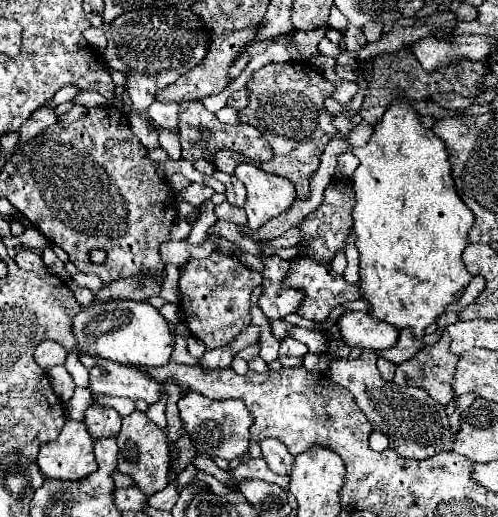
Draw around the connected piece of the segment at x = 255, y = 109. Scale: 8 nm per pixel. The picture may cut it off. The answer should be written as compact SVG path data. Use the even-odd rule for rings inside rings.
M295 62L295 66L285 64L271 64L261 70L271 70L263 82L255 84L255 72L247 82L249 88L249 106L241 110L241 120L251 126L269 126L269 144L273 148L273 160L261 162L259 166L265 172L283 176L291 180L297 188L297 198L309 198L309 182L311 174L319 168L319 156L327 142L335 136L335 126L331 116L323 108L325 94L333 94L335 86L327 82L317 70L309 64ZM321 90L321 94L313 92ZM281 120L281 124L277 124ZM305 120L309 126L305 126Z

